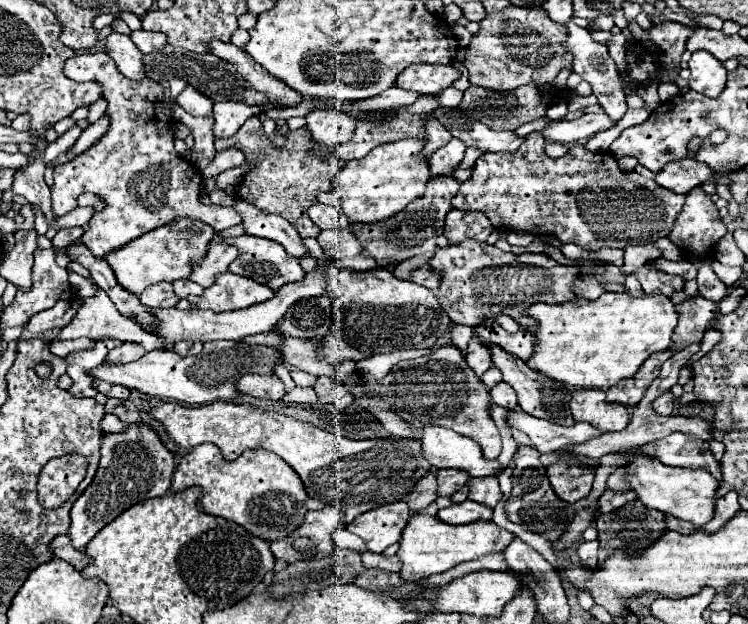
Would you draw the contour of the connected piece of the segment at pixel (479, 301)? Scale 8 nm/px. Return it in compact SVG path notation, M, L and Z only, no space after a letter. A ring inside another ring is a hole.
M474 238L446 248L436 248L428 266L430 272L440 276L436 298L452 322L476 328L482 322L494 322L496 314L508 314L532 334L536 332L538 322L532 316L526 316L528 306L532 302L556 304L572 300L576 296L572 292L574 280L582 276L582 266L558 264L546 254L516 256L512 252L500 252L496 246Z

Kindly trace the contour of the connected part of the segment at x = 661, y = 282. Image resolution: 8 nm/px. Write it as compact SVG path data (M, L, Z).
M648 264L640 266L632 276L636 276L636 280L642 284L642 290L648 292L648 294L672 296L674 292L682 292L682 288L684 288L682 276L656 270L656 268L648 266Z

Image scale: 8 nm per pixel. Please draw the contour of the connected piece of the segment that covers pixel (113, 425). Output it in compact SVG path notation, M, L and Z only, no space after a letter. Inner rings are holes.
M106 414L104 418L102 418L102 430L104 432L118 432L118 430L124 430L124 424L118 420L118 416L114 416L114 414Z

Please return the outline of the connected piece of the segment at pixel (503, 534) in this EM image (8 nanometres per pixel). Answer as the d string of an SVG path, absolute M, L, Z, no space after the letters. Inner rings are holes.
M412 514L410 520L406 522L404 530L402 530L400 550L396 554L402 562L400 578L402 578L402 582L426 580L428 576L438 574L438 572L446 572L460 562L474 560L474 558L480 558L486 554L502 552L502 548L506 548L512 538L514 538L512 532L496 526L492 520L452 526L452 524L444 524L436 516Z

